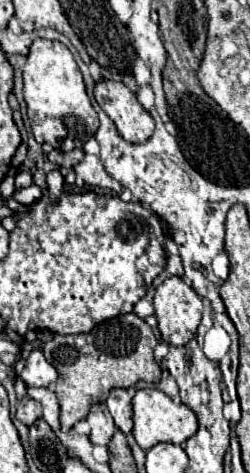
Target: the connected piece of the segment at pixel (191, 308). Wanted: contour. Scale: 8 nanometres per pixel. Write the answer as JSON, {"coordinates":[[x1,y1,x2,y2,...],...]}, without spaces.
{"coordinates":[[169,276,157,286,153,296,155,316,165,342,173,346,187,344,201,320,201,298,183,282,181,276]]}

